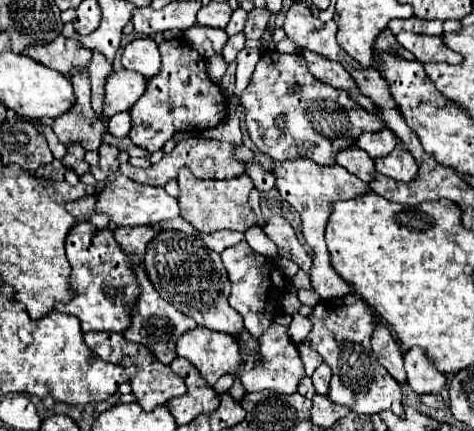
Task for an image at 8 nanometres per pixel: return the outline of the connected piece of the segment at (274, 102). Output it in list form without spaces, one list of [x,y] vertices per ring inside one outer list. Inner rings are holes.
[[[269,50],[261,56],[249,86],[243,92],[245,124],[253,144],[259,152],[271,156],[277,162],[311,158],[317,164],[335,166],[335,156],[341,150],[353,148],[357,138],[365,132],[377,132],[383,128],[379,116],[367,112],[355,98],[343,88],[333,88],[321,82],[309,72],[305,58],[297,54],[281,54]],[[299,84],[301,90],[289,94],[289,86]],[[275,112],[285,112],[285,130],[275,126]]]

